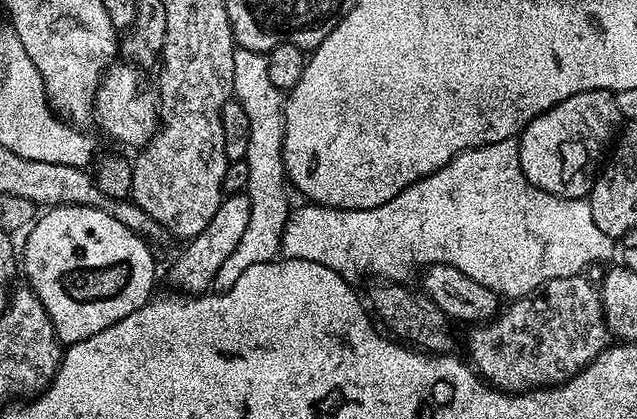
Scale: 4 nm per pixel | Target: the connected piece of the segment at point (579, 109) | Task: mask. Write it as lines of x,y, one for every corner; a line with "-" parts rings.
608,89
582,91
578,95
570,95
570,99
562,99
562,103
538,115
519,134
520,162
526,179
550,195
587,198
596,179
598,166
621,121
616,94

